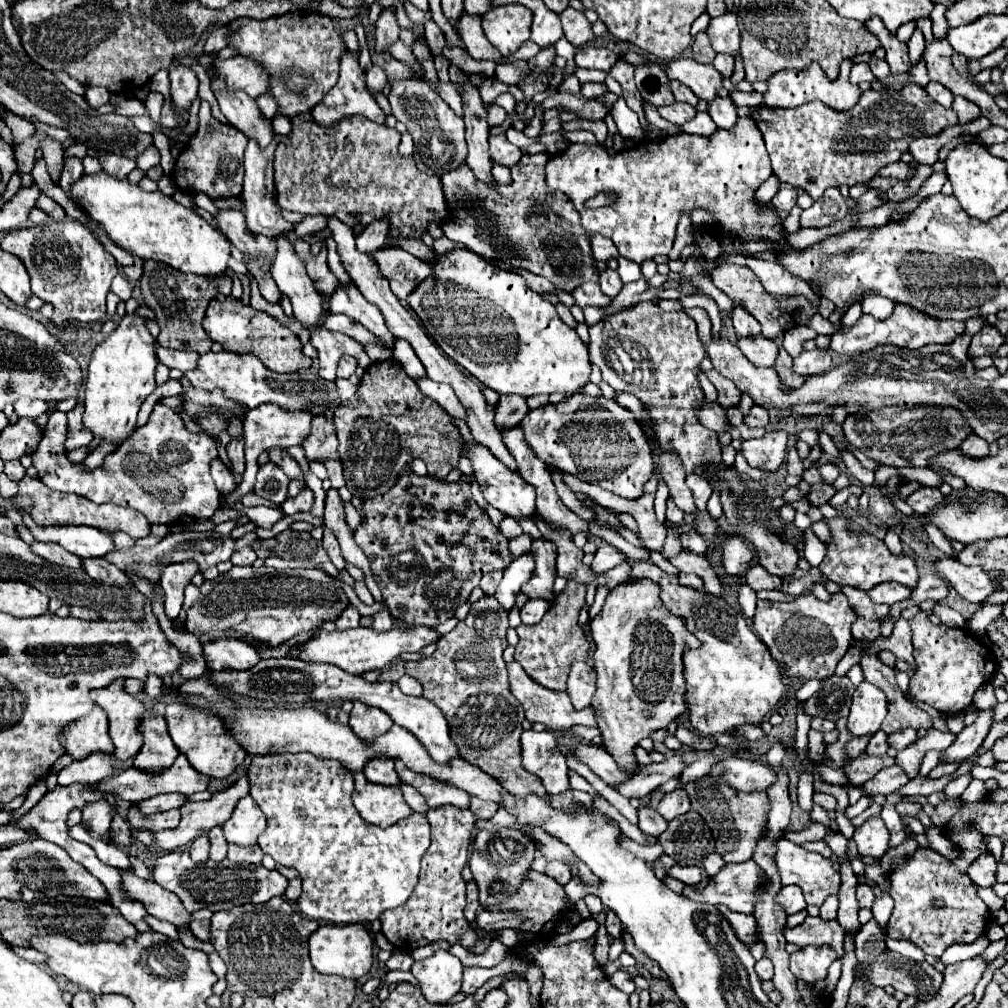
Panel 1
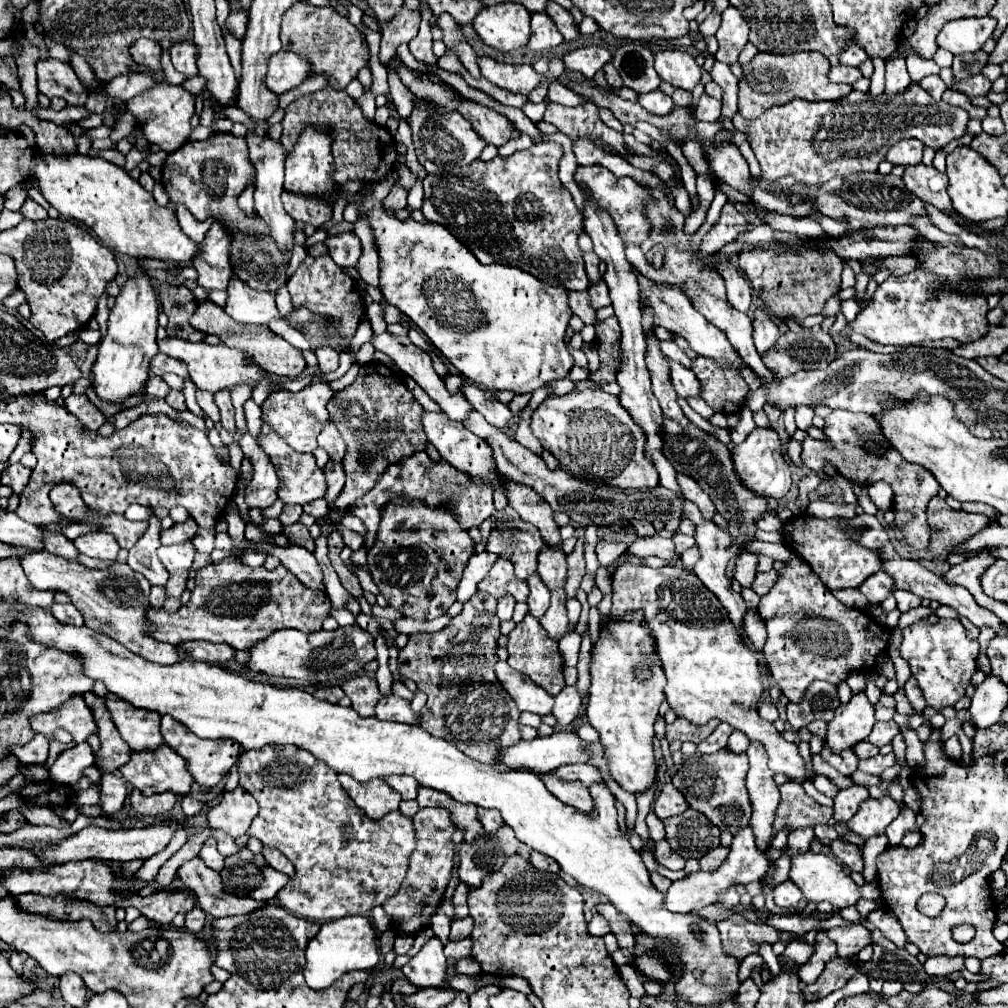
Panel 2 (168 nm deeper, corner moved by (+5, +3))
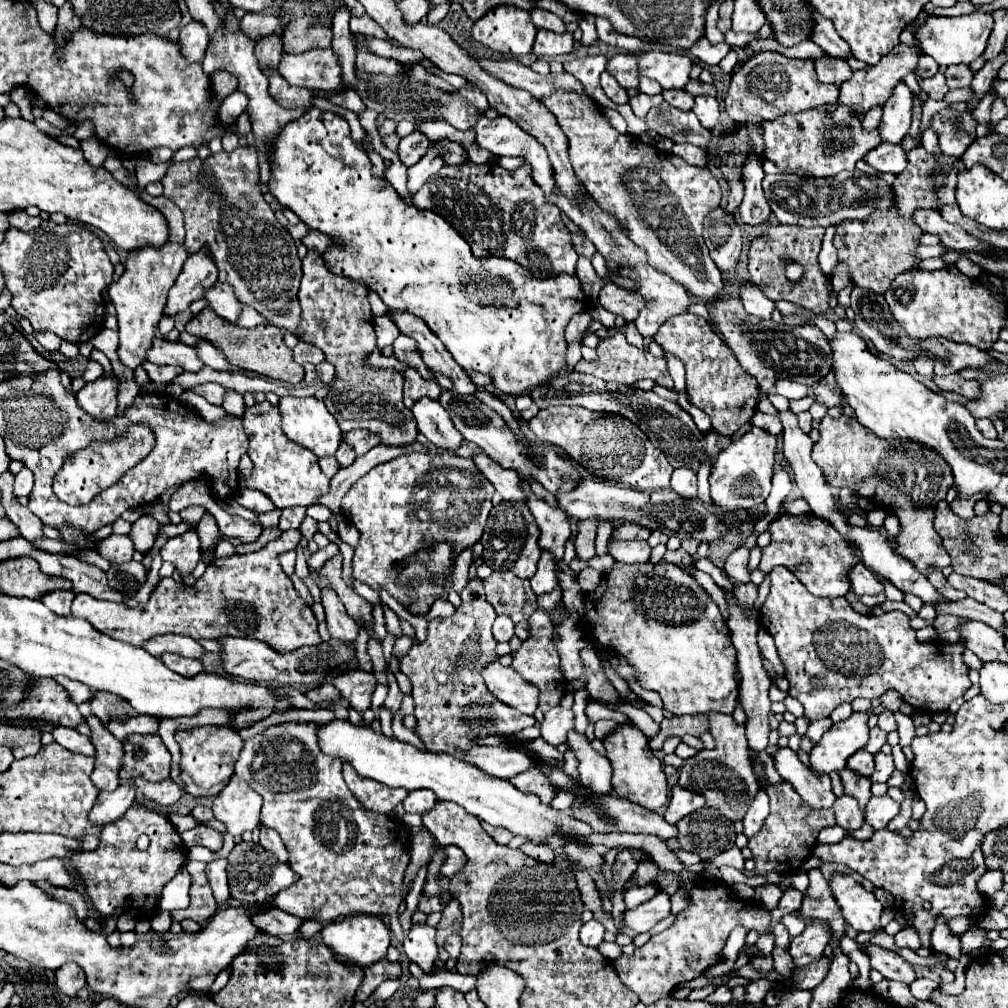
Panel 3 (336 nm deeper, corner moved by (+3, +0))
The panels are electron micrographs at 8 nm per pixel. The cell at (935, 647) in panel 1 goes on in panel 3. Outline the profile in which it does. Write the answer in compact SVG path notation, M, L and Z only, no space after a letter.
M774 567L770 577L770 595L760 609L762 625L776 641L778 657L786 669L784 677L790 681L788 695L804 705L804 717L812 721L828 717L844 701L850 703L856 697L874 699L890 687L898 689L902 699L914 709L920 709L922 713L938 713L948 711L948 705L962 697L970 687L970 667L962 659L966 651L964 639L958 643L920 643L916 639L916 631L910 627L910 621L902 611L890 611L882 617L862 615L852 609L846 597L814 597L786 567Z

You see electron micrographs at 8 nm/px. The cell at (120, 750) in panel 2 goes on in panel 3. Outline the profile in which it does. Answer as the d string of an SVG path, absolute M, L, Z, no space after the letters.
M90 717L88 725L92 729L92 745L96 747L96 767L92 773L92 781L102 791L114 791L120 785L118 773L122 769L122 743L98 721L98 717Z

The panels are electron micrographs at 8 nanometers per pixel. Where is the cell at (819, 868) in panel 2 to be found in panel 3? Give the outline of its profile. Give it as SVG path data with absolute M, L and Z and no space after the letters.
M832 873L830 891L846 923L850 923L856 931L878 929L884 907L874 897L874 893L866 891L860 883L856 883L850 875L844 873Z

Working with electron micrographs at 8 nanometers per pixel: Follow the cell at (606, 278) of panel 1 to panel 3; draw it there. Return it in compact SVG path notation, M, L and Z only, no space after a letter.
M572 235L572 243L574 243L574 249L576 249L578 255L582 255L582 257L586 257L586 259L592 259L592 257L594 257L596 247L594 247L590 241L586 241L586 237Z

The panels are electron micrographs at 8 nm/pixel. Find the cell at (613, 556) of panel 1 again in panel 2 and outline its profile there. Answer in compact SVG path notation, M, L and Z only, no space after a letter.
M600 540L598 546L596 546L596 556L598 556L598 562L602 566L608 566L612 564L618 556L622 556L626 552L626 544L624 542L606 542L606 540Z

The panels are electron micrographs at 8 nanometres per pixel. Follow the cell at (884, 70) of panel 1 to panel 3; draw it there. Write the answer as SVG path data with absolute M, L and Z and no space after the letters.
M814 11L814 21L816 21L816 25L814 25L810 41L820 45L828 55L834 55L838 59L848 61L848 57L852 57L850 47L840 39L840 35L836 33L834 25L828 19L824 19L822 15L818 15L816 11Z

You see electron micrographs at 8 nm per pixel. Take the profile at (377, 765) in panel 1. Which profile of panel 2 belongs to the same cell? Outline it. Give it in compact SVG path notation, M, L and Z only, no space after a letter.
M386 778L386 782L402 794L404 800L414 800L418 796L418 782L414 778Z

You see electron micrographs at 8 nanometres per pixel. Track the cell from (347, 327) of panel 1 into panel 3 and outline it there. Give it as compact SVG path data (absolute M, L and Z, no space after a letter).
M216 283L210 291L204 293L204 297L210 301L210 307L226 321L238 323L238 317L246 305L238 303L238 297L234 297L234 289L226 283Z

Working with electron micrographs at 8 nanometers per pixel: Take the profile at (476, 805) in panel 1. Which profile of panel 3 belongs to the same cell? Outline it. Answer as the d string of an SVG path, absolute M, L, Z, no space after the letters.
M488 827L488 833L492 835L492 839L496 839L502 845L508 845L512 841L512 837L514 837L508 829L498 829L498 827Z

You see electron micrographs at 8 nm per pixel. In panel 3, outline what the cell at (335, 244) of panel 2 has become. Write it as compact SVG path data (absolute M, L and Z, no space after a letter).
M310 231L304 239L302 239L302 243L310 249L310 251L316 251L318 255L322 255L322 253L326 253L326 249L332 245L332 241L330 241L330 237L326 237L326 235L322 235L322 233L318 233L318 231Z

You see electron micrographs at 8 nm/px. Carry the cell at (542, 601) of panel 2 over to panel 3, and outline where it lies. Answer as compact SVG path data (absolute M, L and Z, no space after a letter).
M542 553L540 561L538 561L538 571L530 579L530 583L532 583L532 591L536 595L546 595L546 593L550 593L552 589L558 587L556 571L554 571L554 561L552 561L550 553Z

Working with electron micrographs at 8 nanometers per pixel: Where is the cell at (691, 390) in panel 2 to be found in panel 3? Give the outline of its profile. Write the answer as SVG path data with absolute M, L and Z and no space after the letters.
M614 327L612 331L608 331L608 337L600 339L596 351L598 351L598 359L592 361L592 363L580 361L576 365L576 371L590 373L590 375L596 375L596 377L600 377L604 381L614 381L614 383L620 383L620 385L630 385L630 383L634 383L638 379L648 379L648 377L656 381L658 377L662 377L664 373L668 373L668 361L666 361L666 357L654 357L650 353L644 353L644 351L636 349L634 345L630 345L626 341L624 331L618 329L618 327Z

